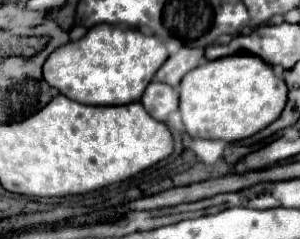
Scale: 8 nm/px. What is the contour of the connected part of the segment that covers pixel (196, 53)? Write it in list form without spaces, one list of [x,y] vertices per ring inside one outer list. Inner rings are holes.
[[[182,46],[156,72],[156,80],[158,82],[164,82],[164,84],[170,84],[170,86],[176,88],[180,84],[180,80],[184,78],[184,74],[188,74],[190,70],[194,70],[196,66],[200,66],[202,60],[204,60],[204,50],[202,48]]]

